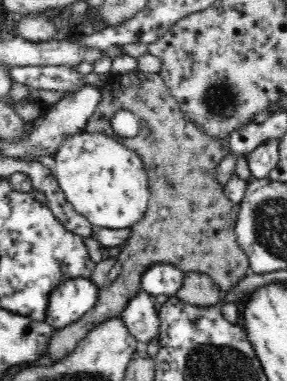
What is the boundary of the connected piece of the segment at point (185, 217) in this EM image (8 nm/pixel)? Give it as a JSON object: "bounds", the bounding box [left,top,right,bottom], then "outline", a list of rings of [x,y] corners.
{"bounds":[46,70,250,361],"outline":[[[140,70],[124,75],[111,74],[106,79],[104,85],[99,87],[101,91],[100,103],[96,106],[95,112],[89,117],[85,125],[86,132],[103,133],[108,137],[116,138],[110,121],[114,113],[120,110],[128,110],[134,113],[140,121],[141,130],[133,138],[120,138],[118,141],[126,148],[135,151],[143,161],[148,179],[151,194],[155,196],[158,207],[148,207],[148,211],[142,219],[130,227],[130,237],[122,244],[121,252],[117,257],[122,264],[122,271],[118,278],[109,281],[104,288],[98,291],[96,304],[90,311],[84,313],[78,321],[67,327],[54,329],[46,351],[46,359],[56,361],[61,360],[66,354],[78,346],[78,343],[97,324],[103,323],[110,317],[121,315],[126,305],[142,293],[142,275],[150,267],[158,264],[172,265],[185,273],[198,273],[208,275],[220,291],[226,293],[236,287],[244,277],[250,273],[248,256],[239,246],[235,234],[235,221],[239,214],[239,202],[226,198],[222,186],[214,178],[215,169],[218,163],[230,153],[230,138],[208,136],[196,123],[186,119],[181,112],[180,104],[169,92],[159,73],[144,73]]]}

